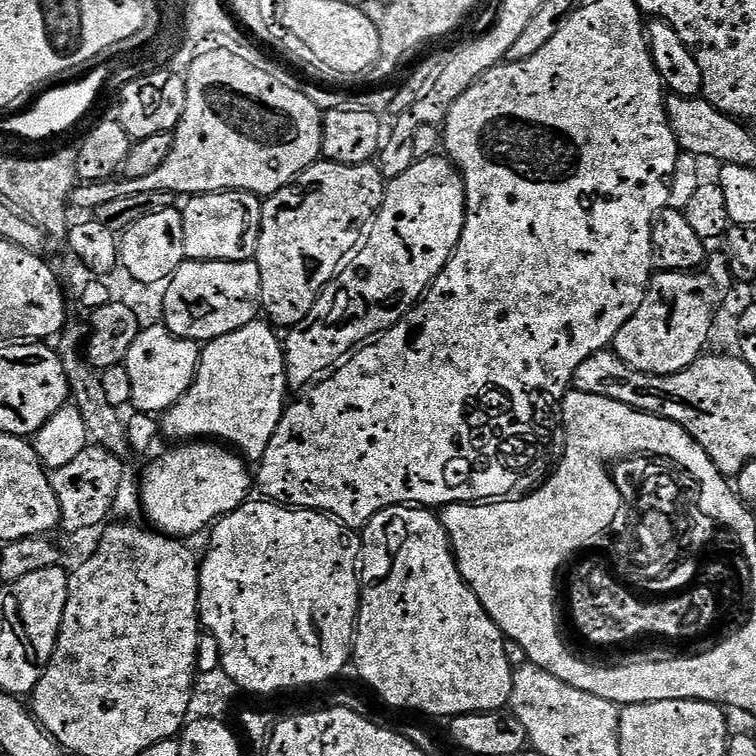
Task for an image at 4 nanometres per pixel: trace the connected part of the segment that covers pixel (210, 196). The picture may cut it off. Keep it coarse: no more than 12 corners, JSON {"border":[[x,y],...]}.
{"border":[[207,192],[182,208],[190,260],[255,257],[262,200]]}

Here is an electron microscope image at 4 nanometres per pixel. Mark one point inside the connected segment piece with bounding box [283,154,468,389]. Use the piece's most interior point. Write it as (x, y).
(420, 223)

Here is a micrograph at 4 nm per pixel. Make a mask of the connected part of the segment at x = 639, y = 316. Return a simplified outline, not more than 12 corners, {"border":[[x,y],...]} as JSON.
{"border":[[727,255],[657,271],[610,345],[669,376],[705,351],[734,284]]}

